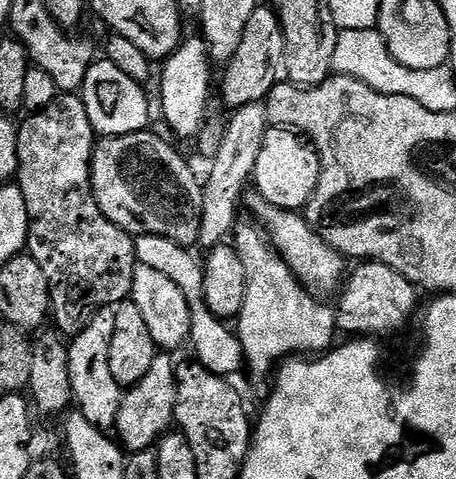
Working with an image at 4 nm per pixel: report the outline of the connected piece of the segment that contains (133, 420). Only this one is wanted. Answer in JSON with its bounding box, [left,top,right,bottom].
[114,352,177,454]

